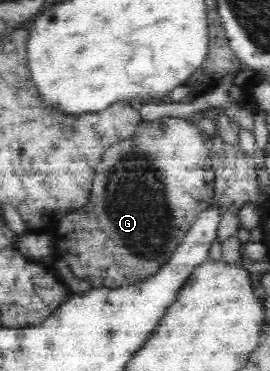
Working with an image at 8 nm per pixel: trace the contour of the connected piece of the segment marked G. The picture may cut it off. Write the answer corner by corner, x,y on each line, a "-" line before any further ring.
161,117
154,121
141,123
133,136
111,144
111,147
102,155
95,168
91,201
88,201
75,212
68,213
58,221
58,229
55,231
58,258
62,259
65,265
71,269
71,276
75,275
77,279
89,281
93,288
109,287
111,289
119,289
119,287
125,285
135,285
155,275
171,259
171,254
179,247
183,235
193,225
193,221
197,219
197,216
209,206
212,206
215,172
210,167
211,160
209,160
209,152
207,152
206,137
202,134
200,128
195,125
194,120
186,120
182,117

